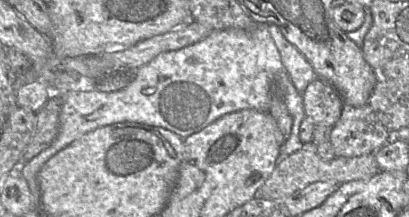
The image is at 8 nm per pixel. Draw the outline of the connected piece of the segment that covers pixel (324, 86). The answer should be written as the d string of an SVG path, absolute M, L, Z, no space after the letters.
M317 78L303 93L305 114L315 125L335 126L341 117L343 99L338 90L327 81Z

